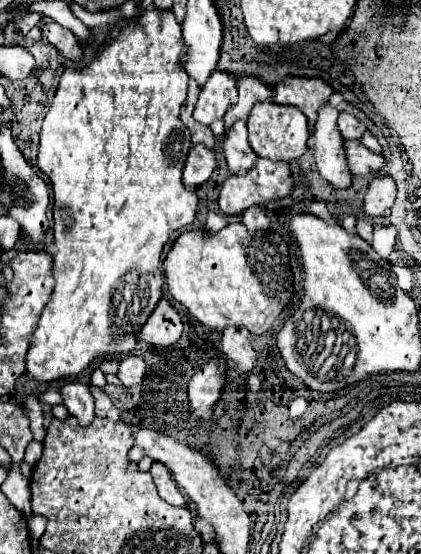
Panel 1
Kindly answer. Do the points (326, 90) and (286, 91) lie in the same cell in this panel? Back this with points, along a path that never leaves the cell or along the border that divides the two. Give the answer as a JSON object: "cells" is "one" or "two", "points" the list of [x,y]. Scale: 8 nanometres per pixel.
{"cells":"one","points":[[306,96]]}

